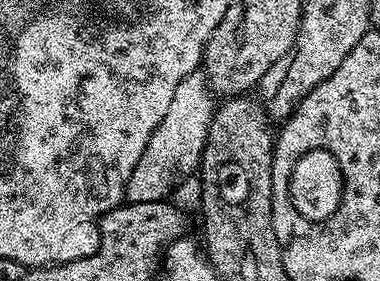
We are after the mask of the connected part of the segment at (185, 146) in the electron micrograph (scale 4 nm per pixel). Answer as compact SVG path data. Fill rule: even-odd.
M198 71L187 75L175 87L175 96L167 107L167 115L147 139L147 147L135 163L135 171L131 171L131 179L125 184L125 201L135 203L151 203L164 201L169 197L177 177L198 168L201 163L201 152L207 143L207 131L211 127L211 119L215 108L215 97L205 80L204 72Z

